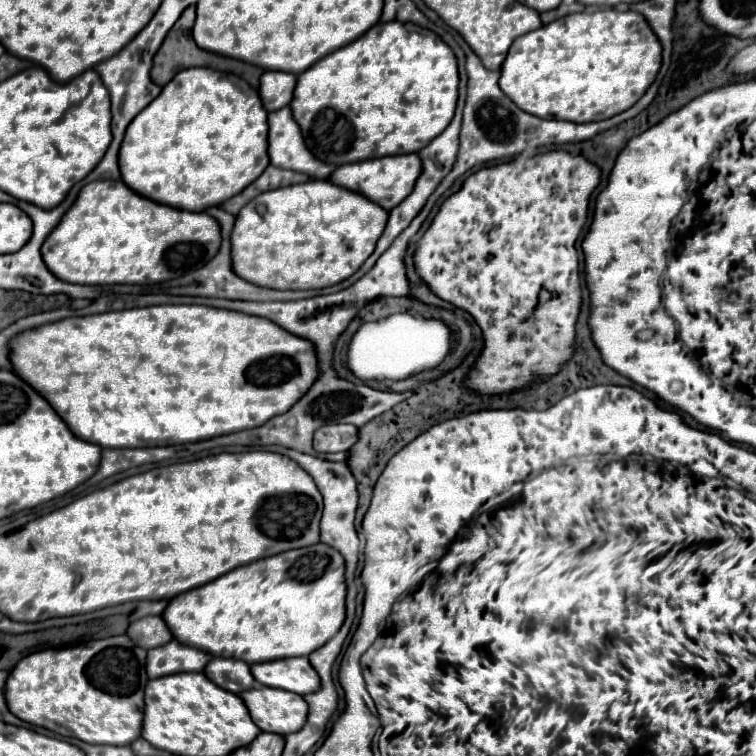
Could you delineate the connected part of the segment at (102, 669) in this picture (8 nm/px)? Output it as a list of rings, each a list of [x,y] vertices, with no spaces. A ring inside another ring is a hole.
[[[127,634],[33,652],[9,672],[5,686],[7,706],[17,718],[61,736],[79,738],[89,744],[131,744],[141,736],[143,724],[143,690],[149,680],[145,672],[145,658],[147,650],[133,644]]]

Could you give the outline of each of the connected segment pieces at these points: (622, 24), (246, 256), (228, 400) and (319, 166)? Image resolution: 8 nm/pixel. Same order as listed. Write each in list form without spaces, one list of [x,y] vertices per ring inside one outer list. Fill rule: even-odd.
[[[615,8],[597,10],[593,14],[569,14],[539,30],[517,38],[501,66],[501,90],[525,112],[539,118],[561,118],[569,122],[607,120],[619,112],[629,110],[655,82],[661,70],[663,46],[647,20],[633,12],[619,12]]]
[[[309,180],[305,184],[269,190],[253,198],[237,214],[237,222],[231,234],[233,270],[237,276],[251,280],[253,284],[277,290],[309,290],[333,286],[355,274],[357,268],[373,254],[373,248],[385,230],[385,220],[389,220],[389,212],[385,208],[359,192],[333,184],[331,180]]]
[[[147,306],[147,308],[131,308],[121,312],[105,312],[85,318],[65,318],[61,322],[45,324],[37,330],[29,330],[19,334],[11,342],[11,362],[13,370],[21,374],[25,382],[29,382],[37,392],[47,396],[49,404],[59,412],[65,424],[73,430],[75,436],[81,440],[99,444],[101,448],[143,448],[143,446],[173,446],[173,444],[187,444],[187,442],[201,442],[215,436],[225,436],[241,430],[257,428],[271,420],[271,416],[279,416],[287,412],[309,392],[313,380],[319,376],[319,360],[317,348],[309,344],[309,340],[301,336],[293,336],[285,332],[281,326],[265,320],[261,316],[249,316],[243,312],[209,308],[209,306]]]
[[[289,108],[269,114],[269,158],[273,166],[295,170],[311,178],[329,178],[337,168],[335,164],[317,160],[309,148],[305,148],[301,128],[297,128]]]

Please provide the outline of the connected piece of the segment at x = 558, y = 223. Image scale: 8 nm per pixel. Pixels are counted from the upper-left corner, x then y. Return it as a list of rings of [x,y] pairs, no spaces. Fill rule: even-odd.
[[[557,150],[483,168],[471,174],[461,190],[451,194],[439,208],[433,224],[417,244],[415,264],[419,276],[439,298],[467,310],[483,330],[485,348],[467,378],[469,388],[481,394],[509,392],[527,386],[537,376],[551,376],[569,360],[581,306],[575,240],[587,222],[589,196],[597,184],[599,168],[595,164],[583,156]]]

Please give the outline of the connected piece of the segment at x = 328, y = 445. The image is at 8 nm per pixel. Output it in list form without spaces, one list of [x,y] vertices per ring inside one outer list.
[[[329,424],[315,432],[313,448],[317,452],[347,452],[357,440],[359,428],[353,424]]]

